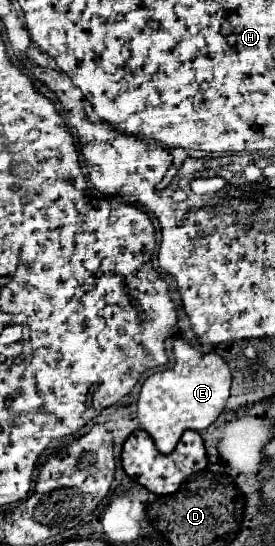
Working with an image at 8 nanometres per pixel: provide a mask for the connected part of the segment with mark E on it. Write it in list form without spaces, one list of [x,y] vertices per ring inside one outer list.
[[[174,340],[174,366],[164,372],[154,372],[142,384],[138,396],[138,422],[154,438],[156,448],[164,454],[172,452],[184,430],[208,428],[224,410],[230,394],[230,368],[220,354],[204,354],[188,346],[184,340]]]

